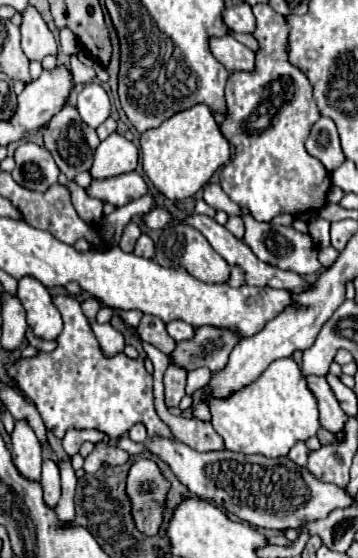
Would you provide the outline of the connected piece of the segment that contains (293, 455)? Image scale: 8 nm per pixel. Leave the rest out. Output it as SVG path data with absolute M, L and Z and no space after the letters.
M304 442L296 444L296 446L290 450L288 458L290 458L292 462L300 464L300 466L306 466L306 462L308 462L308 448L306 448L306 444L304 444Z

